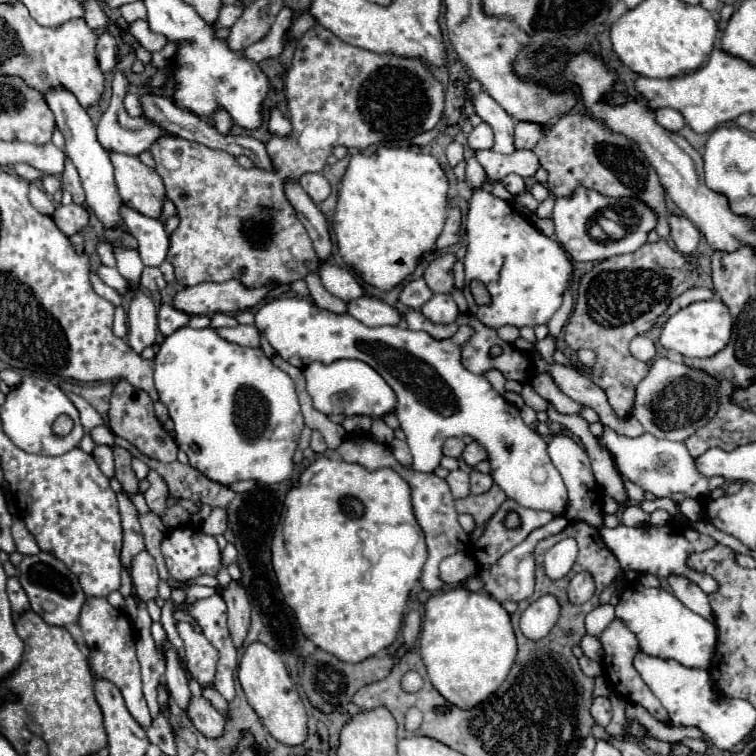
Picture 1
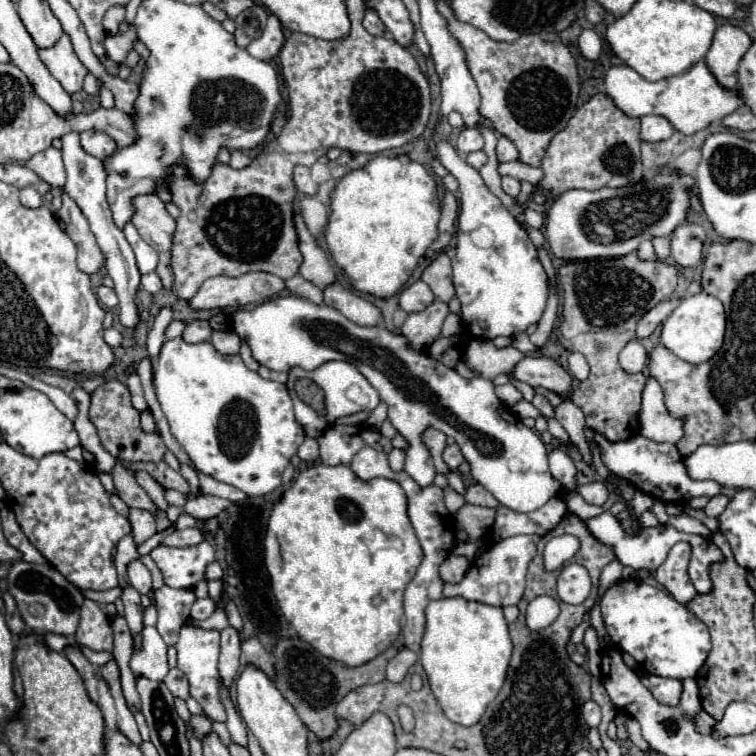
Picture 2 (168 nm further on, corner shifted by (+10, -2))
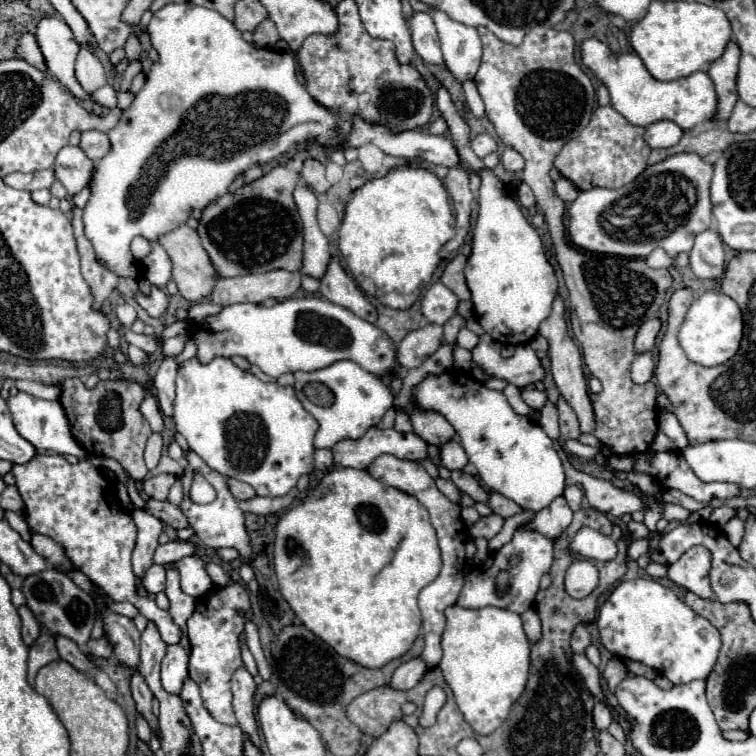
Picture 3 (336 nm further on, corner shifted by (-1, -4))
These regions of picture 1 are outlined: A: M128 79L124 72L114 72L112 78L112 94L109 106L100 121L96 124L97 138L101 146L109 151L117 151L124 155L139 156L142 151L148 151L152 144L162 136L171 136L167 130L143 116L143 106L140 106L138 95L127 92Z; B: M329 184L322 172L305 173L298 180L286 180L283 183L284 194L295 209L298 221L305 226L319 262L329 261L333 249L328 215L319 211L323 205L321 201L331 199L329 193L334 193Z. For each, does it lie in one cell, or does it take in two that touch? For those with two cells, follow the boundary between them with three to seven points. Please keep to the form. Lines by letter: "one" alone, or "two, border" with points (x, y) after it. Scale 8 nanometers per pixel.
A: two, border (128, 92), (123, 99), (126, 112), (132, 116), (142, 116)
B: two, border (298, 179), (304, 192), (315, 203), (320, 205)

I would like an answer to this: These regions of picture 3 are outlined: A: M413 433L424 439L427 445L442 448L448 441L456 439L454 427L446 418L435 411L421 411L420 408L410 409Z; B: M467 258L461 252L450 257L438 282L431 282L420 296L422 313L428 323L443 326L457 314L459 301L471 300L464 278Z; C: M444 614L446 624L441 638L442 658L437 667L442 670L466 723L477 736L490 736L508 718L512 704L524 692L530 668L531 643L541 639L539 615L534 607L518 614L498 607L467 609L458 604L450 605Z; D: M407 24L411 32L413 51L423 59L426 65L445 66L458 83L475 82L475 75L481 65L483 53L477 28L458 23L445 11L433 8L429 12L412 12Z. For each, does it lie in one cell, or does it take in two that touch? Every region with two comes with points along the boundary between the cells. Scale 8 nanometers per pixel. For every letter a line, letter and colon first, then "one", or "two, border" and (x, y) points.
A: one
B: two, border (439, 281), (449, 290), (459, 300)
C: two, border (520, 614), (523, 631), (531, 642)
D: two, border (429, 12), (436, 29), (436, 37), (445, 65)

